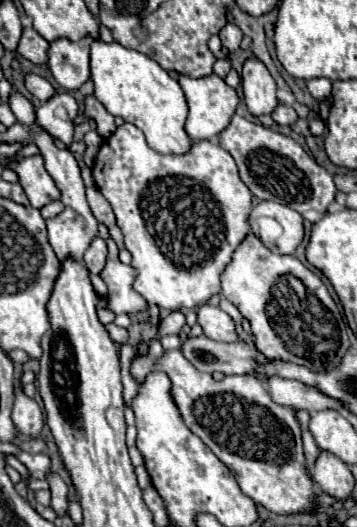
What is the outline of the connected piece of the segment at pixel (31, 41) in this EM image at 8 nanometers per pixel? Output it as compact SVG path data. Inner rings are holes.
M24 28L22 38L18 42L18 54L34 64L46 64L48 62L48 42L34 30Z

